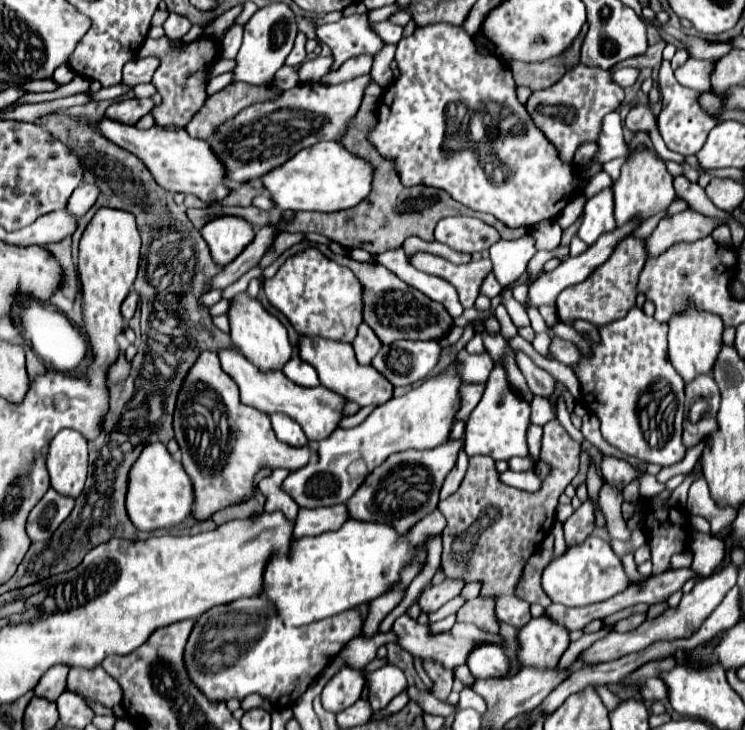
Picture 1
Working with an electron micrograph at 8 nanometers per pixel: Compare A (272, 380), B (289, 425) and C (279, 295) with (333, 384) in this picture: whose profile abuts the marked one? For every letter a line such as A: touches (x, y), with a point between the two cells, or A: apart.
A: touches (332, 391)
B: apart
C: touches (326, 338)

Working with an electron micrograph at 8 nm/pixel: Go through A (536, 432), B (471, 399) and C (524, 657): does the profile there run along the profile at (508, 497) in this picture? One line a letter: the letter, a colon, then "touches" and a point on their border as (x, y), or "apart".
A: touches (540, 439)
B: apart
C: touches (525, 623)

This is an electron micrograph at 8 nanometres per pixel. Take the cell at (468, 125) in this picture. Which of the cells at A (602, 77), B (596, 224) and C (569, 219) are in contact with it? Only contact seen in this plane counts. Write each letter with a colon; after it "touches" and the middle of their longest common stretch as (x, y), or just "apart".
A: touches (546, 136)
B: touches (598, 191)
C: touches (568, 202)

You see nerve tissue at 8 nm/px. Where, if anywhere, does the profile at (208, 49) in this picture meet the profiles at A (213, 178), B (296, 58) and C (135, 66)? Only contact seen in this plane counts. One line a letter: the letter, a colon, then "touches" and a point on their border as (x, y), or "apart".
A: touches (170, 124)
B: apart
C: touches (157, 67)

